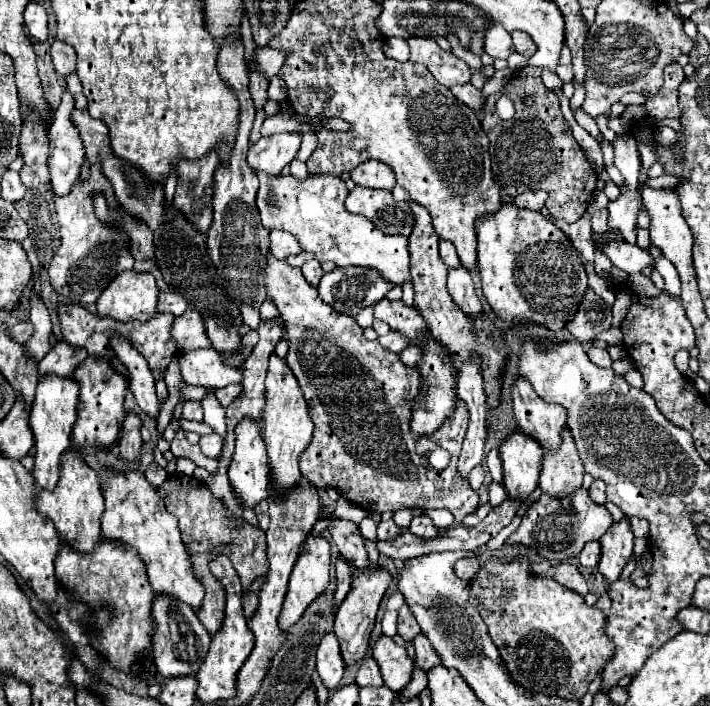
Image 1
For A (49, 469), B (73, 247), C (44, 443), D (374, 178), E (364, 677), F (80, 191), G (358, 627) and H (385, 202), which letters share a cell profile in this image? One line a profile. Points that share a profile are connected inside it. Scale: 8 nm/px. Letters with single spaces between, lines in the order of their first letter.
A C
B F
D
E
G
H

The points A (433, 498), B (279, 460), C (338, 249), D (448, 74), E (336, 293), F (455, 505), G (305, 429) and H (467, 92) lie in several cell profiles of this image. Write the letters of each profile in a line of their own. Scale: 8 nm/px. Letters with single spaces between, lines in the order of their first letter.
A F
B G
C
D
E
H

